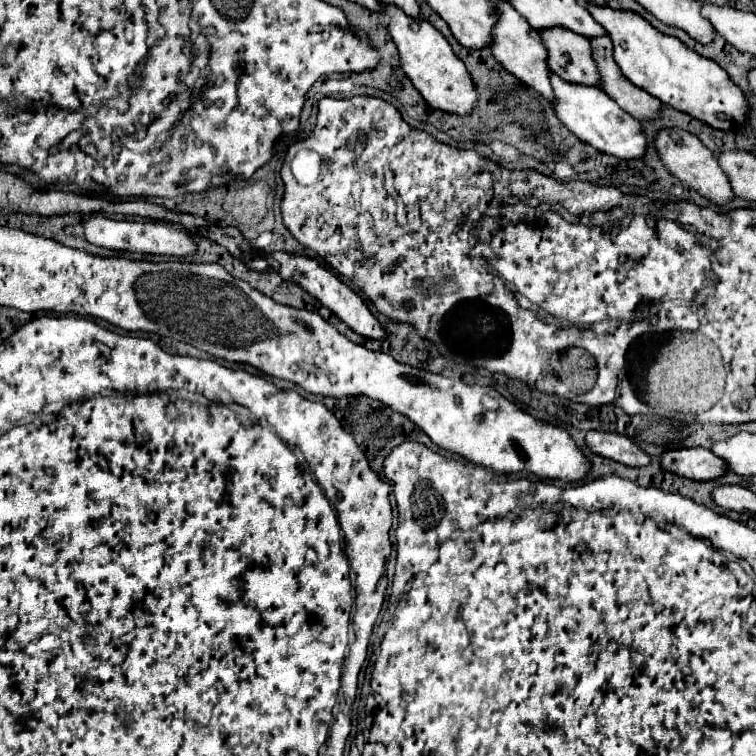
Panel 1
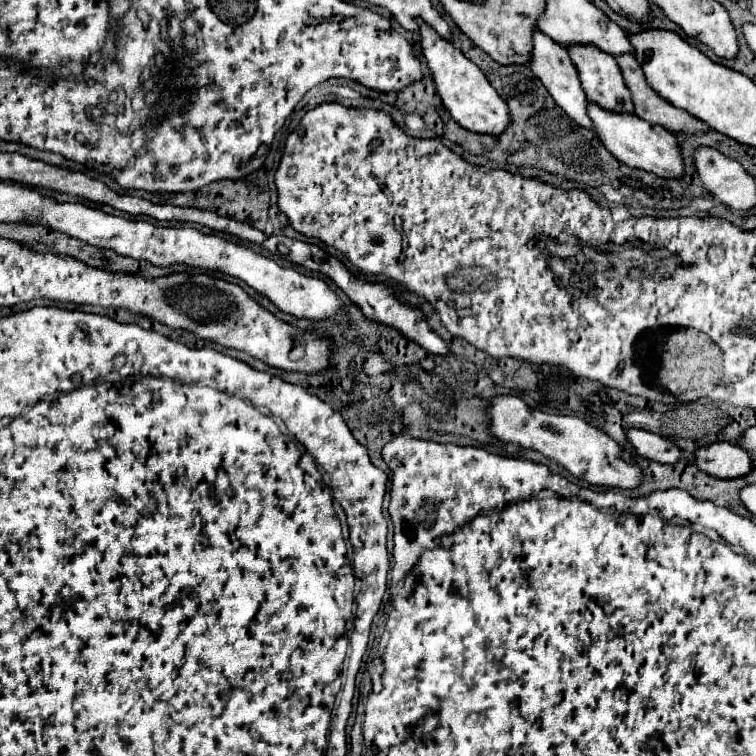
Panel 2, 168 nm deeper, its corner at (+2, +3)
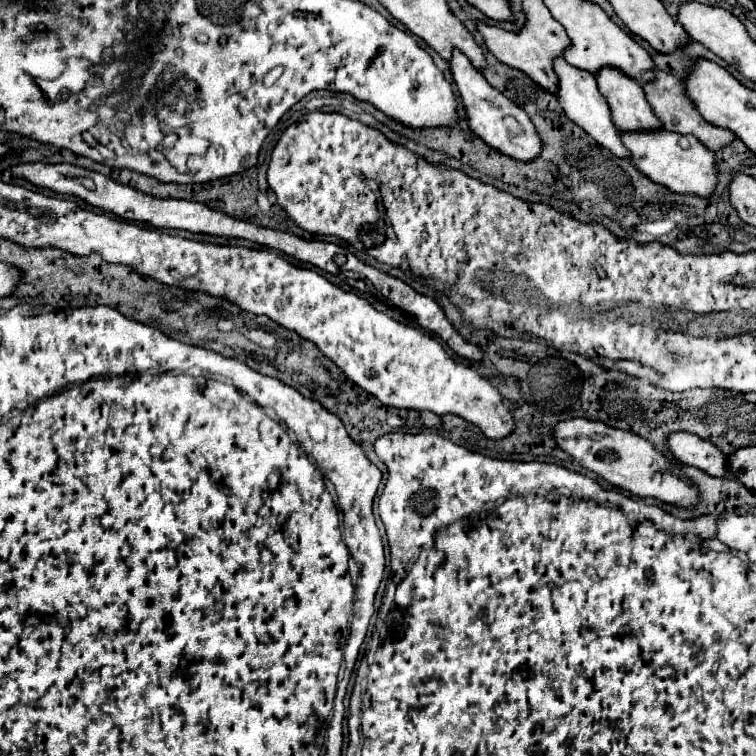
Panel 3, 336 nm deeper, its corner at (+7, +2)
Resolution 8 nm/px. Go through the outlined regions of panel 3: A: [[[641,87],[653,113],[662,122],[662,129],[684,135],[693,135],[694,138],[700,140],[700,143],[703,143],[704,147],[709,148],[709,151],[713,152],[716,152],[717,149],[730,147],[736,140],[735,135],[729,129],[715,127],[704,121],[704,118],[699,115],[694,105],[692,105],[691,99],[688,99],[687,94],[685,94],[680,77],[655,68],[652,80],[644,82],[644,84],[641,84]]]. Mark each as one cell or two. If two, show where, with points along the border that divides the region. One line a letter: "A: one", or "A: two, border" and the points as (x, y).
A: one

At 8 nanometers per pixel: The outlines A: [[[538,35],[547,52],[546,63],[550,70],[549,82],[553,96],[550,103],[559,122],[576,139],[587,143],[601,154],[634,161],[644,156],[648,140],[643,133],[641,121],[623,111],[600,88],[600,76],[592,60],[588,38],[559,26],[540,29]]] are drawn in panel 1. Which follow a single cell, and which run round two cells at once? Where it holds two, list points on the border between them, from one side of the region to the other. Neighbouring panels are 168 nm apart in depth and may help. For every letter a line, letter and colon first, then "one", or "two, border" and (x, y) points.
A: two, border (550, 72), (554, 72), (572, 83), (599, 86)

